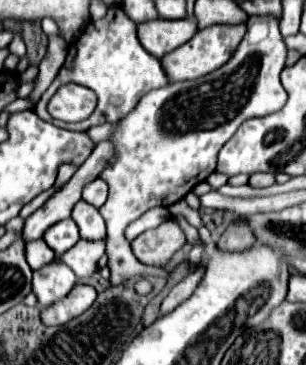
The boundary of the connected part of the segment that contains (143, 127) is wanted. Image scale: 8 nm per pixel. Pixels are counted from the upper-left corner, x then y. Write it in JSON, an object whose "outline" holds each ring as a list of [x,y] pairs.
{"outline":[[[250,16],[248,30],[242,38],[238,50],[232,54],[226,66],[206,74],[206,78],[196,78],[188,82],[170,82],[158,90],[148,92],[134,110],[118,122],[114,136],[110,138],[116,146],[116,158],[106,164],[100,174],[108,182],[109,193],[105,204],[99,209],[106,223],[106,256],[110,268],[110,284],[122,284],[134,276],[161,276],[167,279],[168,272],[162,268],[140,264],[132,250],[130,242],[124,238],[124,230],[130,222],[140,218],[146,210],[156,206],[170,206],[184,198],[198,182],[206,180],[216,170],[216,156],[220,148],[234,136],[238,126],[244,120],[266,116],[278,112],[286,104],[286,90],[280,84],[280,72],[286,64],[286,46],[278,28],[278,20],[272,16]]]}

